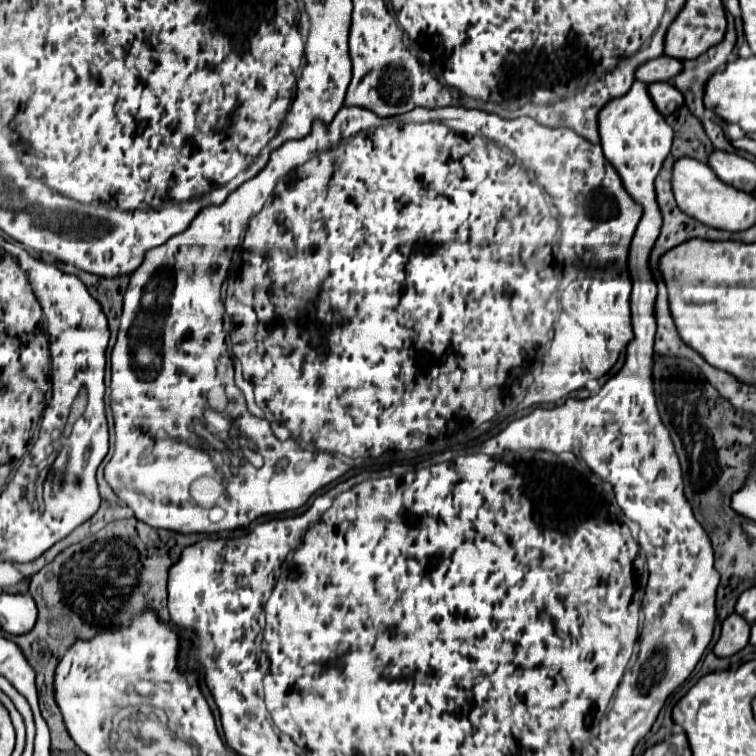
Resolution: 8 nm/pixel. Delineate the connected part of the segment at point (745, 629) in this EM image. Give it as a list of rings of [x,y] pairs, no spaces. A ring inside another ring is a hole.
[[[739,614],[727,616],[725,622],[723,622],[721,638],[715,644],[713,652],[717,656],[733,656],[735,652],[739,652],[741,648],[747,646],[749,630],[751,630],[751,624],[745,618],[741,618]]]

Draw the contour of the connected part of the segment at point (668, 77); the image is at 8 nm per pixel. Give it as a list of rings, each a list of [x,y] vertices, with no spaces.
[[[659,56],[653,58],[651,62],[645,62],[643,66],[639,66],[639,70],[635,72],[635,78],[645,82],[645,84],[653,84],[653,82],[673,82],[673,78],[683,70],[681,60],[671,58],[671,56]]]

